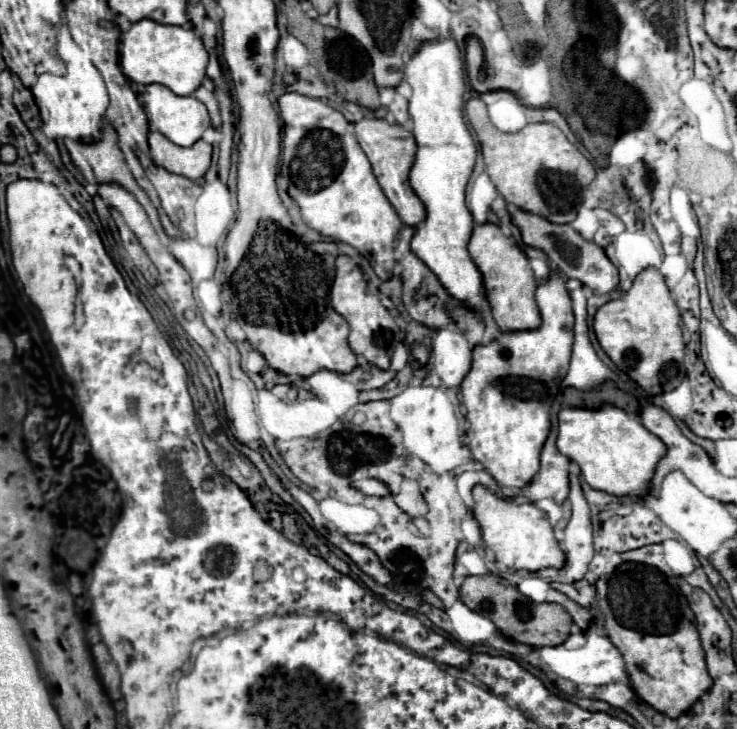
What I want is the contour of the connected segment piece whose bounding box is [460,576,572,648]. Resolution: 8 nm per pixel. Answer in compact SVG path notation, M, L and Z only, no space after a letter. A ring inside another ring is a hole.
M468 576L466 582L460 588L460 600L470 610L474 610L474 612L482 614L484 618L492 620L504 636L508 636L516 642L534 646L534 648L558 646L570 634L572 618L560 604L548 604L548 602L536 604L530 598L522 596L510 584L506 584L506 588L504 588L502 578L498 578L498 576ZM528 608L530 608L530 616L528 616ZM558 630L560 630L560 636L558 636Z

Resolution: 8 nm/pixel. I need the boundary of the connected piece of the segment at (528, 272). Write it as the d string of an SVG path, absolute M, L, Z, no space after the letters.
M480 224L480 226L474 226L468 252L482 274L486 300L492 308L492 314L500 332L536 330L542 322L536 300L534 300L534 292L538 284L522 248L512 238L506 238L496 224Z

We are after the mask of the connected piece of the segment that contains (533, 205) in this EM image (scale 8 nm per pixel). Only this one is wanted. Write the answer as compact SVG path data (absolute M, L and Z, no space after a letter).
M480 98L466 102L466 114L478 134L486 172L508 204L556 224L566 224L576 218L582 190L596 178L596 170L560 128L542 122L528 124L516 134L500 132L490 124L486 104Z

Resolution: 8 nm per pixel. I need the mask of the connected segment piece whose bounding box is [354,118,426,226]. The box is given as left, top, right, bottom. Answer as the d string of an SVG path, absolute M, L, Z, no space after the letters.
M362 118L354 126L356 126L358 144L362 146L364 154L368 156L380 188L384 190L386 198L390 200L390 204L394 206L394 210L398 212L402 222L406 226L420 224L426 218L426 210L408 182L408 172L410 172L410 168L414 164L414 156L416 156L416 142L414 142L412 132L408 132L406 128L402 128L398 124L390 124L384 118Z

